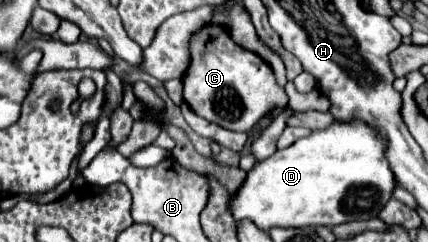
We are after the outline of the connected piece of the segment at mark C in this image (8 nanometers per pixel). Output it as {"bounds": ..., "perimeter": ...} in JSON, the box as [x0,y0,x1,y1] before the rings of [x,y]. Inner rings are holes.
{"bounds":[182,24,288,132],"perimeter":[[[206,24],[192,36],[190,66],[182,76],[182,84],[184,100],[198,116],[234,132],[250,132],[268,112],[274,108],[282,110],[288,104],[288,96],[278,86],[272,66],[256,52],[238,46],[224,26]]]}

